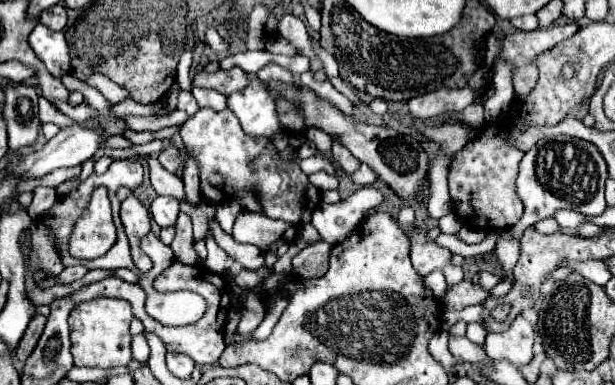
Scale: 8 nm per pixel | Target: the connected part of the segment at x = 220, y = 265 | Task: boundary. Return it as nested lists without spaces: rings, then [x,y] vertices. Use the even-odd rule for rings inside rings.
[[[209,236],[206,239],[207,257],[205,259],[205,268],[221,274],[223,271],[230,271],[233,275],[238,274],[243,268],[242,266],[232,259],[224,250],[222,250],[213,236]]]

